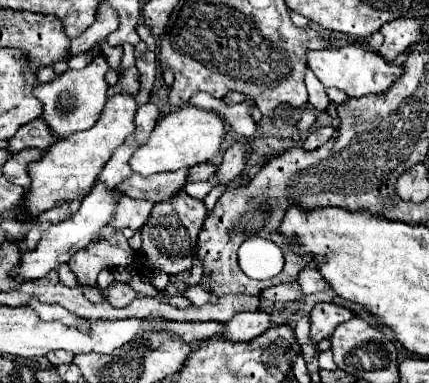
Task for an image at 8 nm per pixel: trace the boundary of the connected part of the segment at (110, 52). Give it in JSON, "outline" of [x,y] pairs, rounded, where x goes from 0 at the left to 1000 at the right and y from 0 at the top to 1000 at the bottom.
{"outline":[[[249,107],[233,112],[235,128],[252,159],[252,167],[266,185],[275,185],[275,201],[284,201],[284,144],[287,128],[282,123],[259,123]]]}

